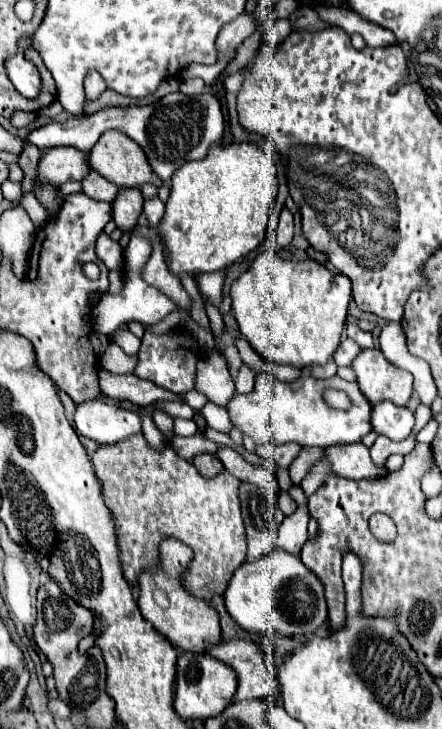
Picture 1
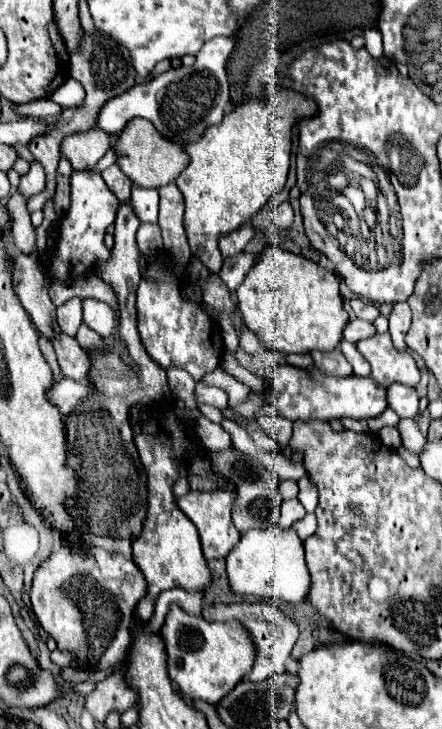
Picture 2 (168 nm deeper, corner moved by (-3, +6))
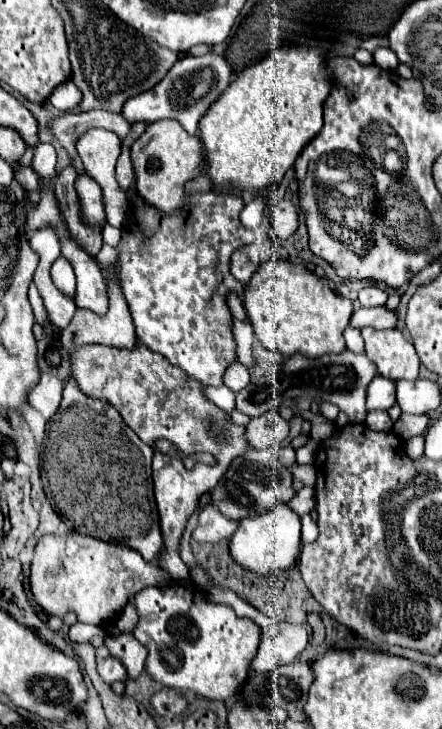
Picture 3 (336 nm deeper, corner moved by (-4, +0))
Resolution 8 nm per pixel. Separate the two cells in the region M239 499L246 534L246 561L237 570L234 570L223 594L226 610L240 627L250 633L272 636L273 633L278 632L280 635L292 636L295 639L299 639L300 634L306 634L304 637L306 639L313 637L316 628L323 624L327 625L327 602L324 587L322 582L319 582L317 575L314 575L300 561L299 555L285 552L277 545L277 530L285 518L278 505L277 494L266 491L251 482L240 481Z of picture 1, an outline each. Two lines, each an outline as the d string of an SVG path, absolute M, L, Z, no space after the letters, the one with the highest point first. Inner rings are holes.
M240 481L239 499L246 534L246 561L252 562L273 551L274 545L277 545L277 530L285 515L278 505L277 494L266 491L266 489L251 482Z
M274 545L273 551L252 562L245 561L234 570L223 594L225 607L230 616L243 629L250 633L255 632L263 636L272 636L278 632L280 635L292 636L299 639L300 634L306 634L306 639L313 637L316 628L327 625L327 602L322 582L317 575L308 570L300 561L299 555L290 554Z

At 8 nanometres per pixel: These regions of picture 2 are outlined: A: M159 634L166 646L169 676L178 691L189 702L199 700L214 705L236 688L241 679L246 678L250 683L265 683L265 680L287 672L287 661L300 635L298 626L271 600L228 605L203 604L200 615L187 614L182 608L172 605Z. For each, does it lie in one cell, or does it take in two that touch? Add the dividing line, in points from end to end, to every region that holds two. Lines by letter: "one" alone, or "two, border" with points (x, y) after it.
A: two, border (201, 614), (205, 620), (210, 621), (235, 620), (248, 634), (255, 655), (245, 677)

